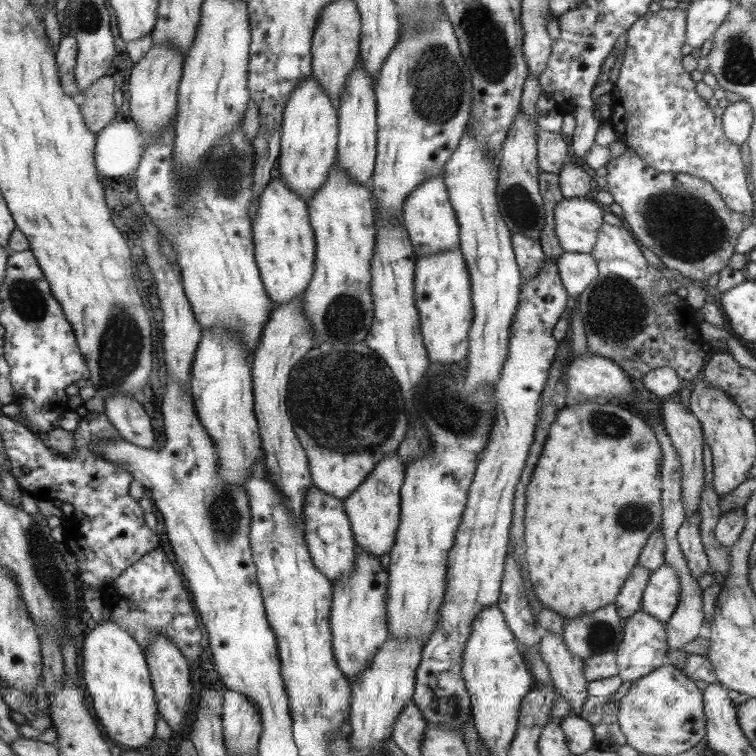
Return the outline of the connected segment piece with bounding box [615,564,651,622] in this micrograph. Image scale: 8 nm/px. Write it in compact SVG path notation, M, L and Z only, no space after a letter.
M637 564L625 580L621 593L616 597L615 605L622 622L632 618L641 610L644 589L651 572Z

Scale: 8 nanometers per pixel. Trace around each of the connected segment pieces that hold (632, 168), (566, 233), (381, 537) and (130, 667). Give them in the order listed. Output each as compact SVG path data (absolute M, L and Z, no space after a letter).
M626 148L624 154L607 164L608 192L616 204L623 208L622 220L633 236L658 255L668 269L679 270L693 281L705 281L728 266L735 252L740 233L752 224L754 217L732 212L712 184L684 173L661 173L648 166L634 150Z
M562 198L555 210L555 221L556 234L563 252L578 254L591 254L601 226L605 224L602 206L585 198Z
M397 452L389 454L343 502L357 551L364 551L364 554L372 555L376 559L392 551L400 527L401 488L405 479L405 468L406 465L398 458Z
M111 620L102 622L102 624L97 624L90 634L84 636L82 670L84 670L82 678L84 678L86 690L88 690L90 698L92 698L92 708L94 708L94 714L96 714L95 718L100 720L100 724L107 731L108 736L114 742L128 749L145 747L155 735L158 712L155 692L152 688L143 648L132 638L132 635L128 634L126 630L122 630L118 624Z

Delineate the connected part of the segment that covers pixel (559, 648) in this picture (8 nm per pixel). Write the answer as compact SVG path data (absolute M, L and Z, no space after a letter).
M545 632L540 645L542 660L548 665L556 692L570 705L571 714L578 715L588 698L589 680L584 676L584 663L574 656L562 636Z

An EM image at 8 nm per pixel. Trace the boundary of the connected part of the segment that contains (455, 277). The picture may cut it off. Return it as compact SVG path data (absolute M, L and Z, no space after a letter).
M445 250L432 256L420 256L416 264L414 298L420 319L420 332L431 362L465 363L468 333L473 319L470 275L462 251Z

